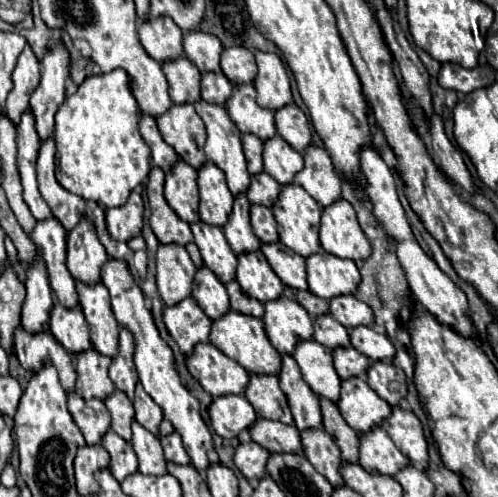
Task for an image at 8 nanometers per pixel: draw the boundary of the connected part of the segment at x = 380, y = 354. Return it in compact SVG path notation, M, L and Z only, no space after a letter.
M367 325L353 327L349 329L349 339L351 339L351 345L363 355L367 355L369 359L391 361L395 355L395 347L391 345L391 341L385 335L377 333L373 327L367 327Z

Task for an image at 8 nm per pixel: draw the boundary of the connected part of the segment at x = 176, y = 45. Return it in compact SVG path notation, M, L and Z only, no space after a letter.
M167 15L155 19L139 19L141 45L159 63L165 59L175 59L183 53L181 35L183 33L177 23Z

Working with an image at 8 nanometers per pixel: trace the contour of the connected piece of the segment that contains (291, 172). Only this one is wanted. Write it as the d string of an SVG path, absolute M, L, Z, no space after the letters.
M275 135L275 137L271 137L271 139L267 139L267 141L263 143L263 169L265 169L277 183L287 185L287 183L293 181L295 173L303 169L303 155L297 153L283 137Z

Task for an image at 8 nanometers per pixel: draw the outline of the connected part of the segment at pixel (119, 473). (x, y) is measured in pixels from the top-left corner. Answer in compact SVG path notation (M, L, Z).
M107 431L101 445L111 455L109 471L117 481L123 481L127 475L133 475L137 471L137 457L133 447L127 441L123 441L119 435L115 435L113 431Z

